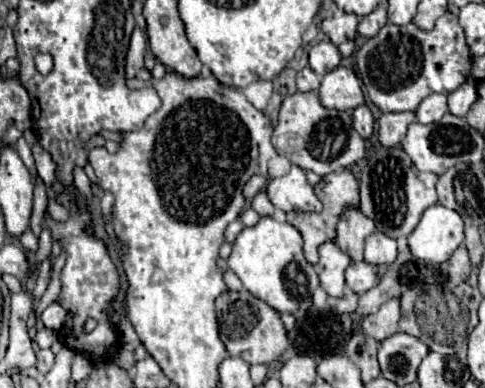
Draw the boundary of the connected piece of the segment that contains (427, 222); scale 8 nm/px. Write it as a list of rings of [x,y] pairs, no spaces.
[[[441,204],[427,208],[421,222],[409,236],[409,248],[413,256],[431,264],[441,264],[451,258],[457,246],[463,242],[463,220],[455,210]]]

